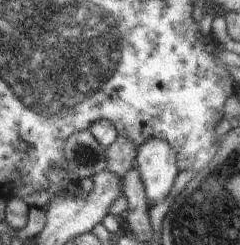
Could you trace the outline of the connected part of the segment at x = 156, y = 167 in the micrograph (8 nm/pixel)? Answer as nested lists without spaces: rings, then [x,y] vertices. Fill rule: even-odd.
[[[149,139],[138,147],[135,163],[145,187],[148,205],[163,201],[179,174],[175,149],[171,149],[165,141]]]

